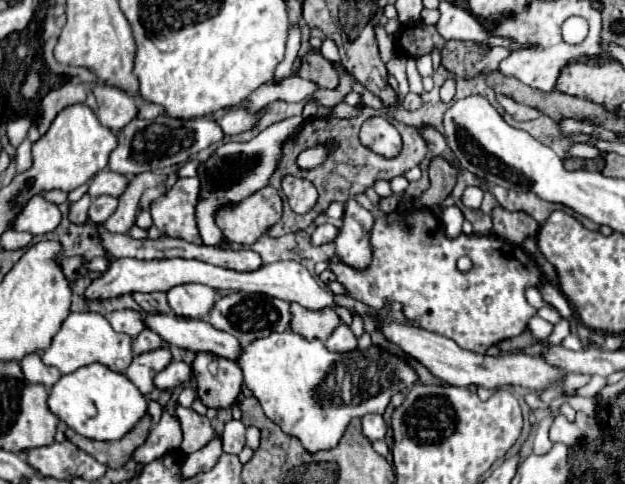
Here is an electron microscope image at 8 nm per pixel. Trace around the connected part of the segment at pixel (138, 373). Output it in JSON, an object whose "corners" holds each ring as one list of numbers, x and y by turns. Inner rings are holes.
{"corners":[[162,346,154,352,134,356,132,364,126,368,126,376,144,396,148,396,154,390,154,376,160,370,164,370,170,364,170,360,172,360,172,356,166,346]]}

